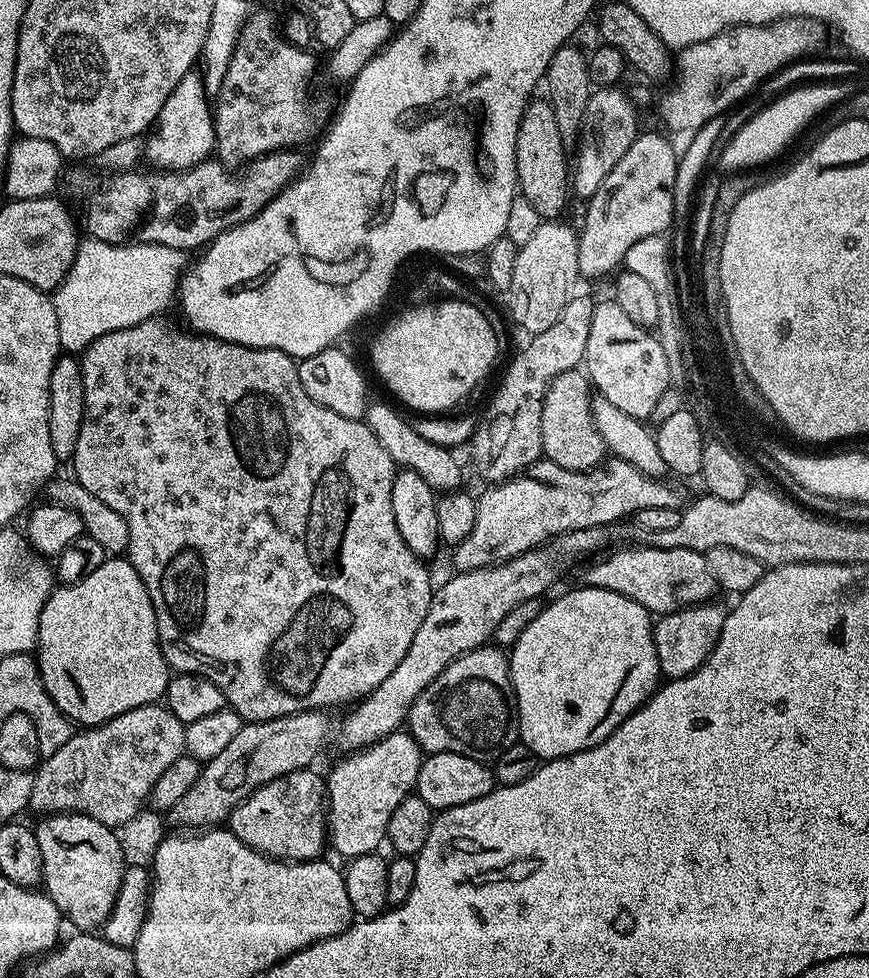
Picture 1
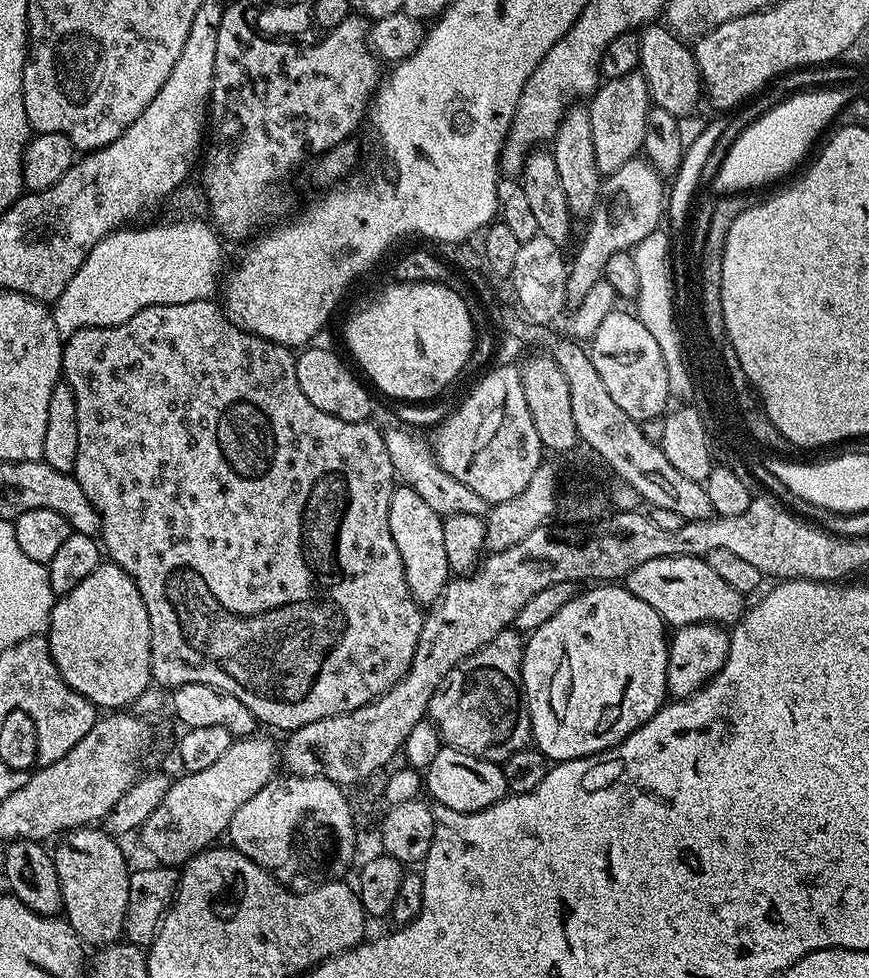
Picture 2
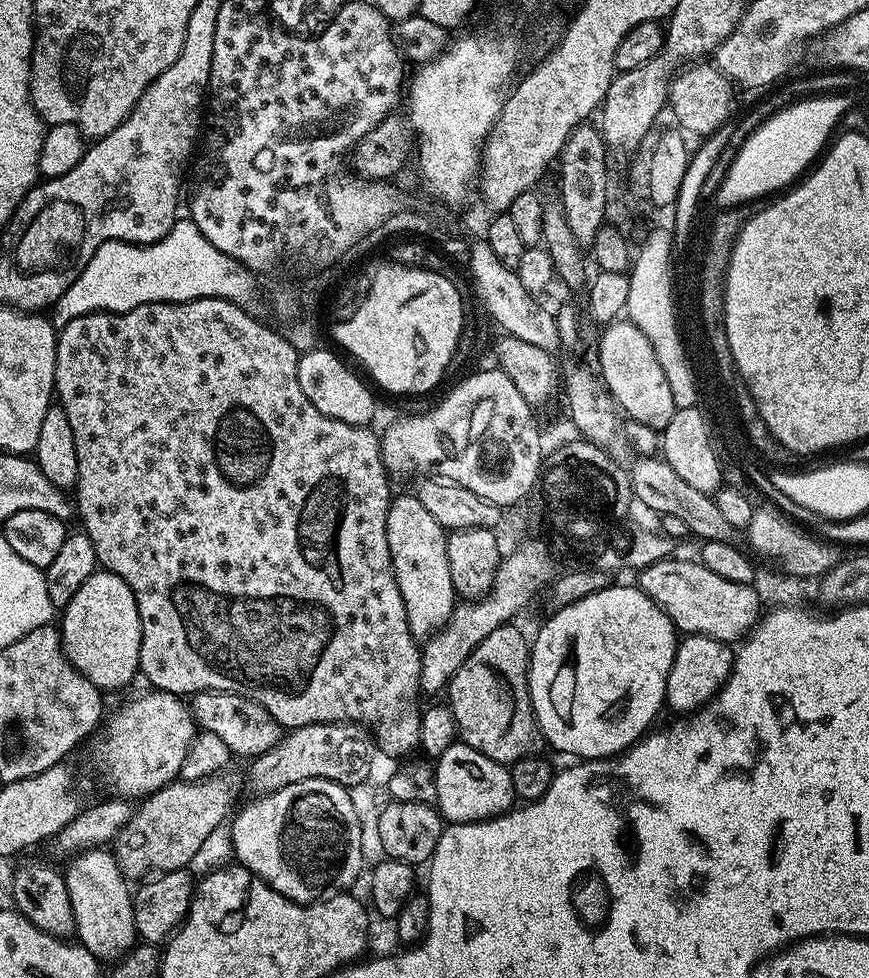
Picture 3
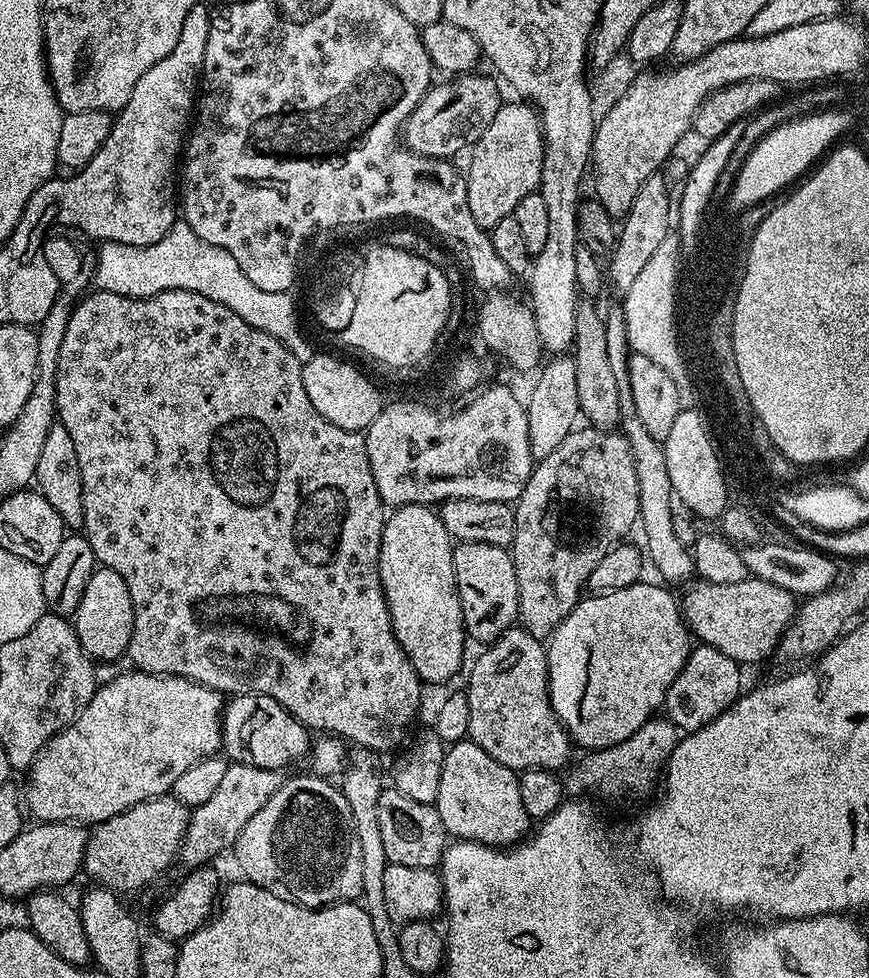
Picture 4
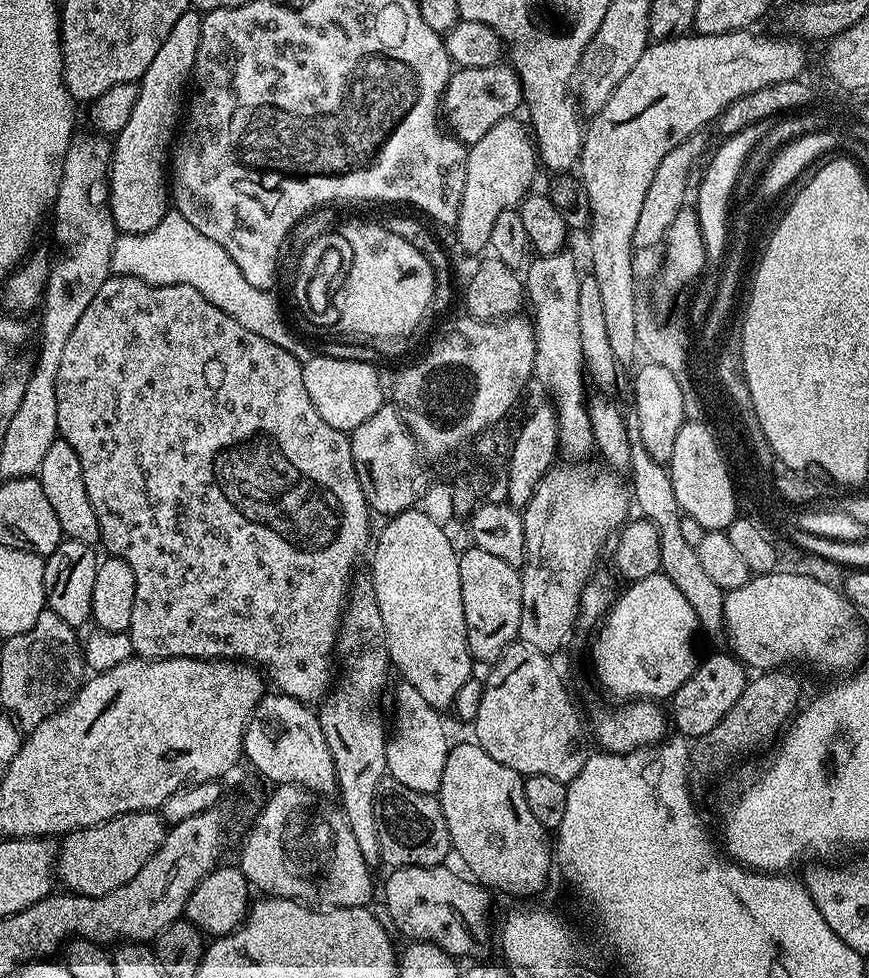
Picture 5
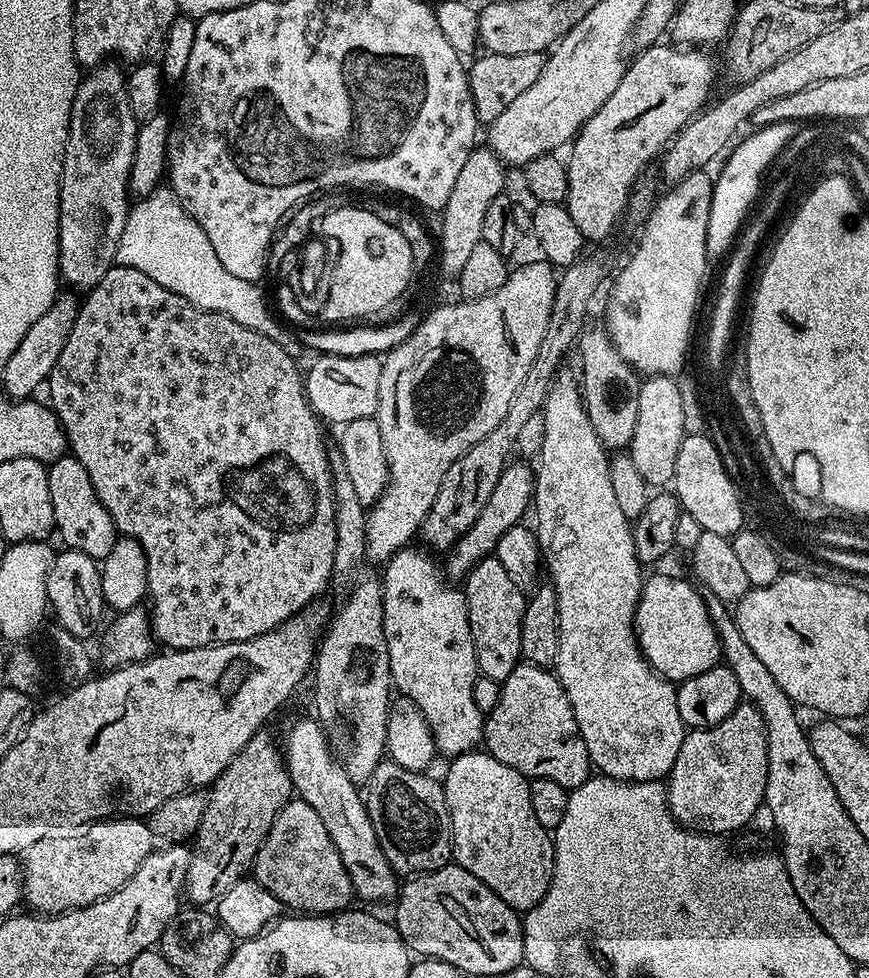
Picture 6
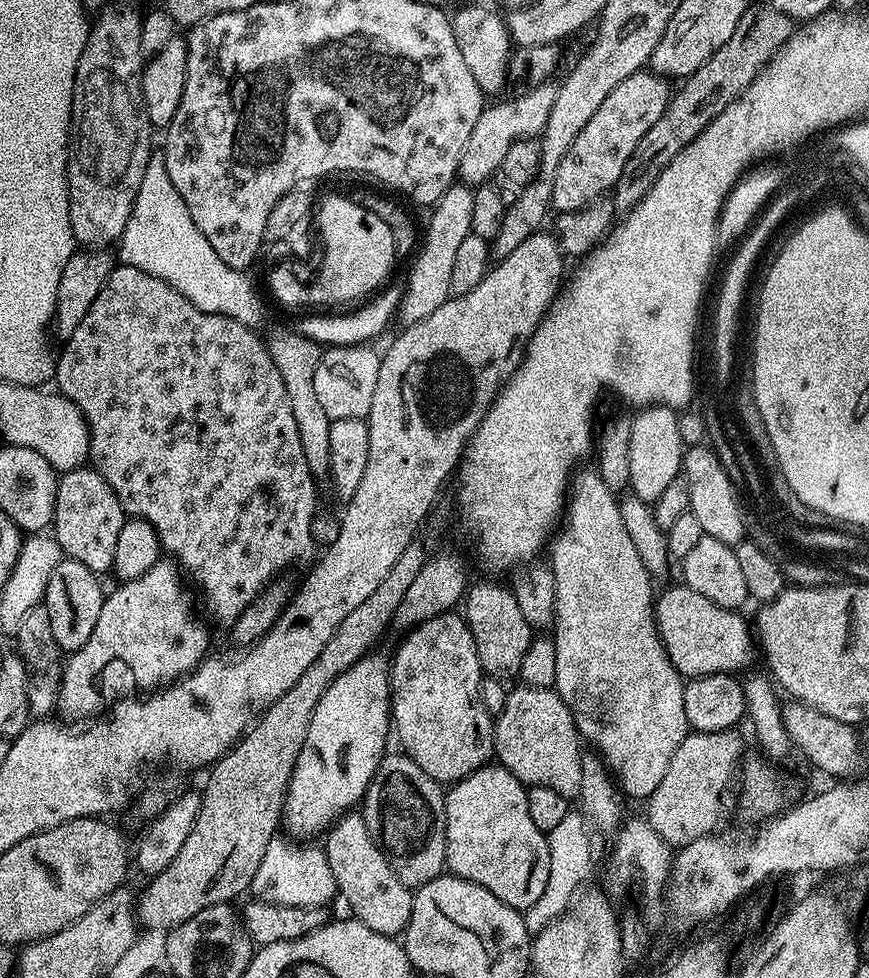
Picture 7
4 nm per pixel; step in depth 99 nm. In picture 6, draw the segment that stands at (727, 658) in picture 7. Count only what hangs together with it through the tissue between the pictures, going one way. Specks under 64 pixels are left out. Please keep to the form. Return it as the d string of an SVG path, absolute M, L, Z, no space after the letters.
M649 575L636 607L636 640L640 643L642 654L658 675L673 682L694 678L717 667L722 660L720 640L708 614L707 601L689 580Z

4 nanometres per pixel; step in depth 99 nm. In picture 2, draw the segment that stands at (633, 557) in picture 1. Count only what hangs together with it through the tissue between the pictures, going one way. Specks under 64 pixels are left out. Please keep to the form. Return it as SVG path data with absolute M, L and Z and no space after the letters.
M699 556L650 558L650 562L642 562L642 566L630 570L622 584L634 598L642 598L646 606L654 606L665 625L673 629L687 624L732 626L746 611L745 593L733 590L723 578L718 578L707 559Z

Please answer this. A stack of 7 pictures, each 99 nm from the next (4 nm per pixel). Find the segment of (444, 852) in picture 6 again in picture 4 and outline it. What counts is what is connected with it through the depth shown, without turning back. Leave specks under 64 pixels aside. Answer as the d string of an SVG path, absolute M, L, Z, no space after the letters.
M388 786L378 798L378 819L389 864L431 869L439 865L450 837L444 830L444 823L435 803L415 801L395 786Z

